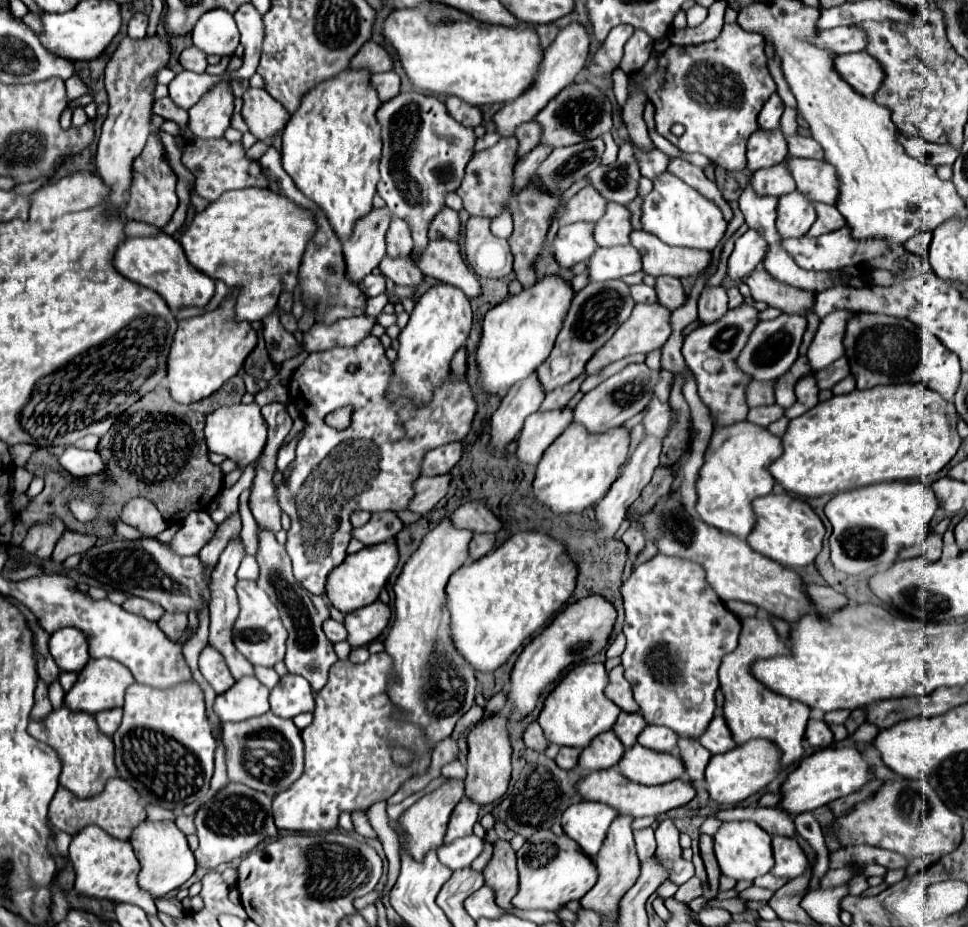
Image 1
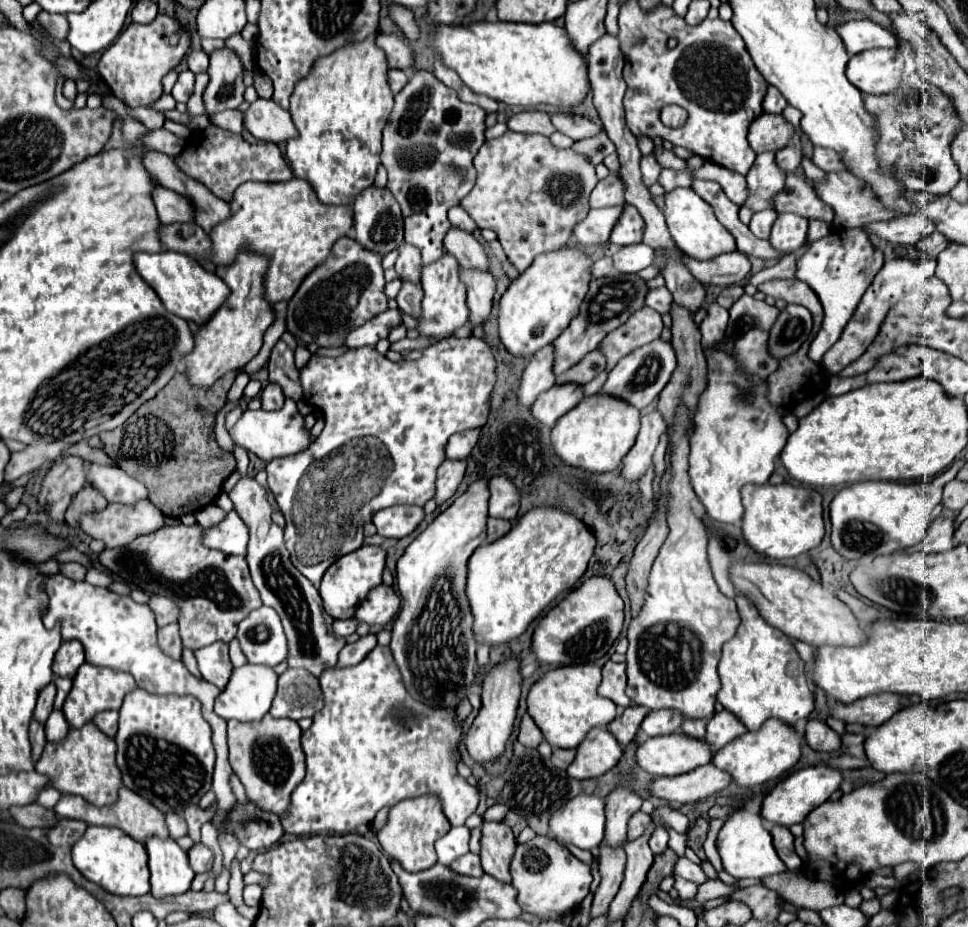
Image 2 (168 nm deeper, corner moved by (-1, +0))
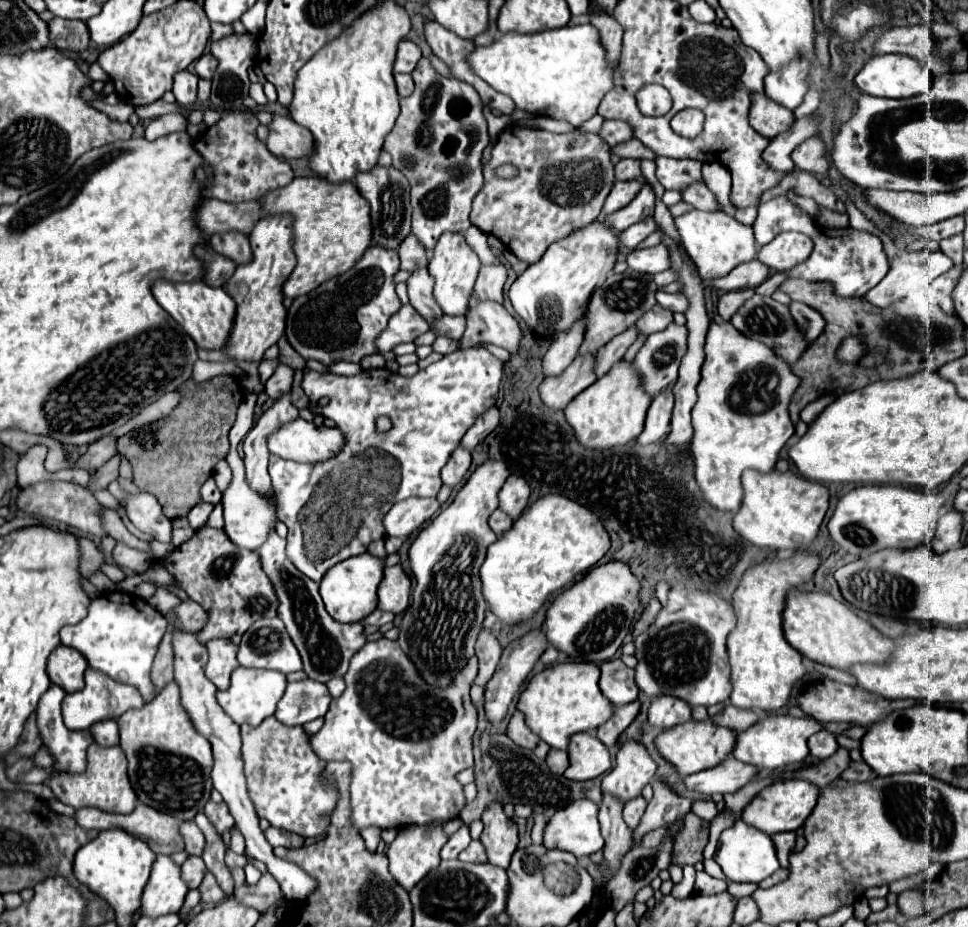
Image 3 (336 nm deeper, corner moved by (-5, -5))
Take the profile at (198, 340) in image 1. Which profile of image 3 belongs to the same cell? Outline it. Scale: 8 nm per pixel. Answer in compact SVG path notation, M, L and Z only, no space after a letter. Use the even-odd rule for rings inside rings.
M276 214L276 216L266 216L260 220L252 234L250 234L250 244L254 252L254 260L250 264L238 266L232 278L224 284L224 290L238 298L238 312L236 312L236 322L226 346L226 352L234 358L240 360L262 360L264 352L280 340L284 334L284 324L286 324L286 308L284 308L284 294L282 286L286 278L294 270L294 232L290 230L290 214Z

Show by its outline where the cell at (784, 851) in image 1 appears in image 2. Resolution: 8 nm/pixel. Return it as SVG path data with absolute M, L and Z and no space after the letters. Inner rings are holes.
M774 825L772 827L772 839L774 839L774 847L776 847L776 853L778 857L784 861L786 869L798 869L800 867L800 857L796 855L794 851L794 837L792 833L788 831L788 827L782 827L782 825Z

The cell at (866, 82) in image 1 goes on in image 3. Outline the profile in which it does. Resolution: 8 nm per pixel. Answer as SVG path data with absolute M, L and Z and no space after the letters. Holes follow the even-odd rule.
M878 54L870 58L856 76L856 86L870 96L912 98L918 94L916 80L922 74L916 58L900 54Z

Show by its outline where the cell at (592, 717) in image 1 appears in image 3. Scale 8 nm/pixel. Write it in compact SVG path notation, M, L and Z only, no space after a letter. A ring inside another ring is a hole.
M562 662L534 674L520 694L516 708L524 714L526 726L548 746L566 750L568 740L576 732L594 732L612 716L612 704L600 694L600 670L588 662Z

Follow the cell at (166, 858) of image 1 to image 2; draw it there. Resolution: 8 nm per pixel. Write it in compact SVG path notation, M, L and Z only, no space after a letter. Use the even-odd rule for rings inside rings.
M148 837L144 847L150 867L150 893L154 897L186 893L194 879L194 871L188 863L188 853L172 837Z

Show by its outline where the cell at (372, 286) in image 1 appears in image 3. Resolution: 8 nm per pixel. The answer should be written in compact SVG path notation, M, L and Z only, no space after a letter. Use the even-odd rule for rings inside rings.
M422 58L418 62L412 78L416 82L416 88L408 98L402 98L400 116L396 118L394 128L386 136L384 148L392 154L392 166L402 170L412 184L414 212L411 217L411 232L414 232L426 250L431 252L442 232L466 232L470 228L470 204L484 182L480 158L482 150L488 146L488 128L482 112L482 100L472 86L466 86L466 82L440 76L432 68L428 58Z

